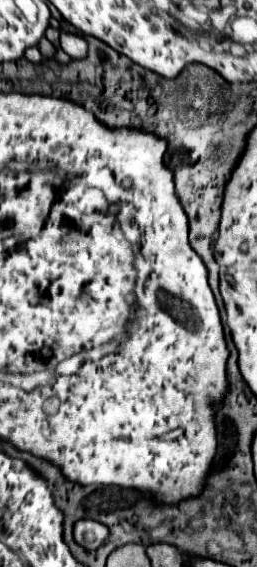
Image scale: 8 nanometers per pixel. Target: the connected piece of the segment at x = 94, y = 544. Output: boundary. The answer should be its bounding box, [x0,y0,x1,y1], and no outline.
[75,519,107,549]

